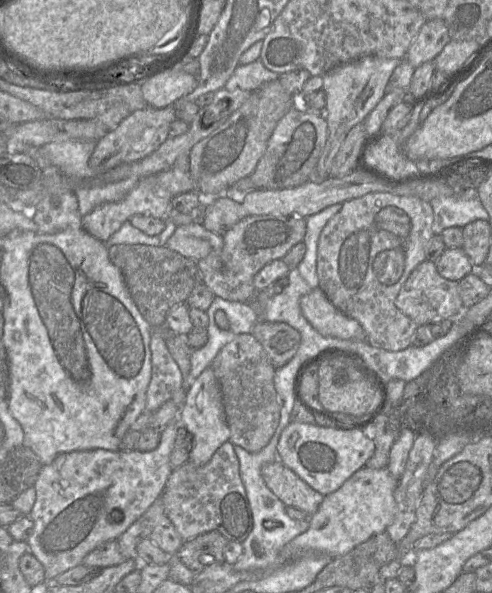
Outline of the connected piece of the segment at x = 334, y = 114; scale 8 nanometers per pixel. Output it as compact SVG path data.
M365 56L358 60L334 67L323 75L322 89L326 94L326 121L328 137L317 163L317 181L330 177L330 170L347 134L358 123L362 123L385 95L386 85L399 59Z

